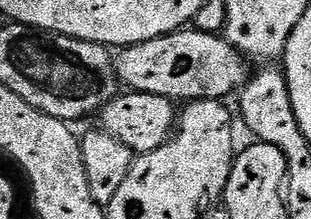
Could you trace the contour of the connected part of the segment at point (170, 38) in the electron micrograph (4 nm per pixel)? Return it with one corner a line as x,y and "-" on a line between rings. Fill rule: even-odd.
195,27
177,29
158,39
121,48
114,60
121,86
134,93
158,95
173,103
228,99
232,92
233,96
244,88
250,76
245,54
239,53
223,36
204,33

